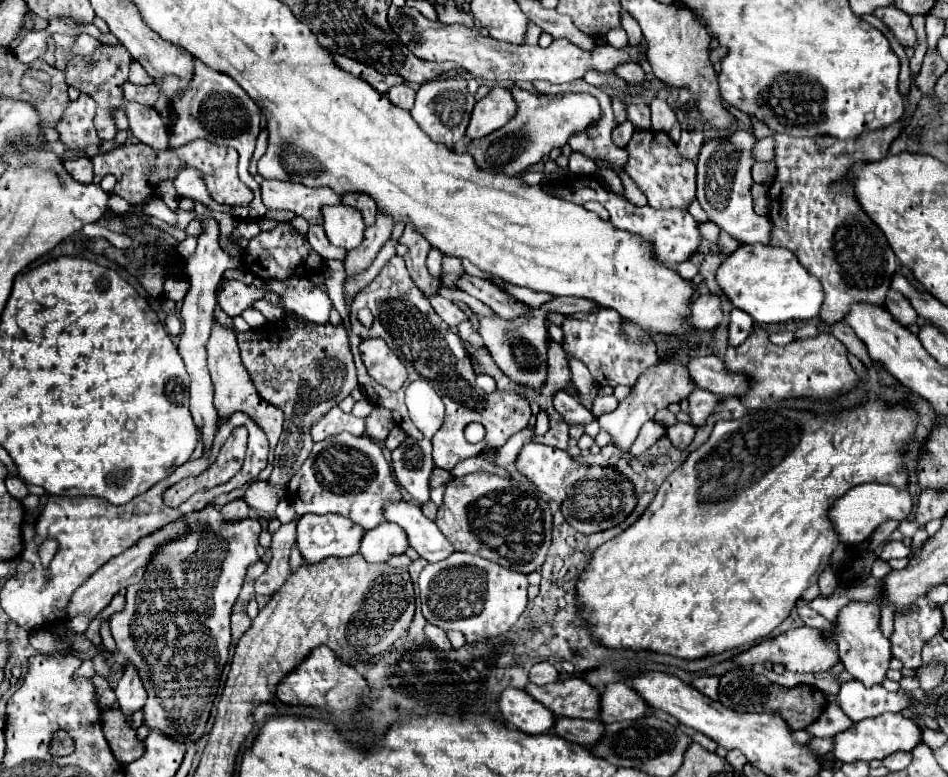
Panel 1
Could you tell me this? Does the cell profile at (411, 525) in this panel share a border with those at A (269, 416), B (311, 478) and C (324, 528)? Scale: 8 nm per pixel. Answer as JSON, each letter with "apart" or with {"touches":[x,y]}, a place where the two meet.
{"A":"apart","B":{"touches":[389,505]},"C":"apart"}

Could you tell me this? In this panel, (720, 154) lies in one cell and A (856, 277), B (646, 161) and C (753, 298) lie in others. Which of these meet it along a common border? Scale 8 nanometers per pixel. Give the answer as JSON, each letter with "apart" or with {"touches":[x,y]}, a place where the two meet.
{"A":{"touches":[772,228]},"B":{"touches":[695,179]},"C":{"touches":[755,243]}}

